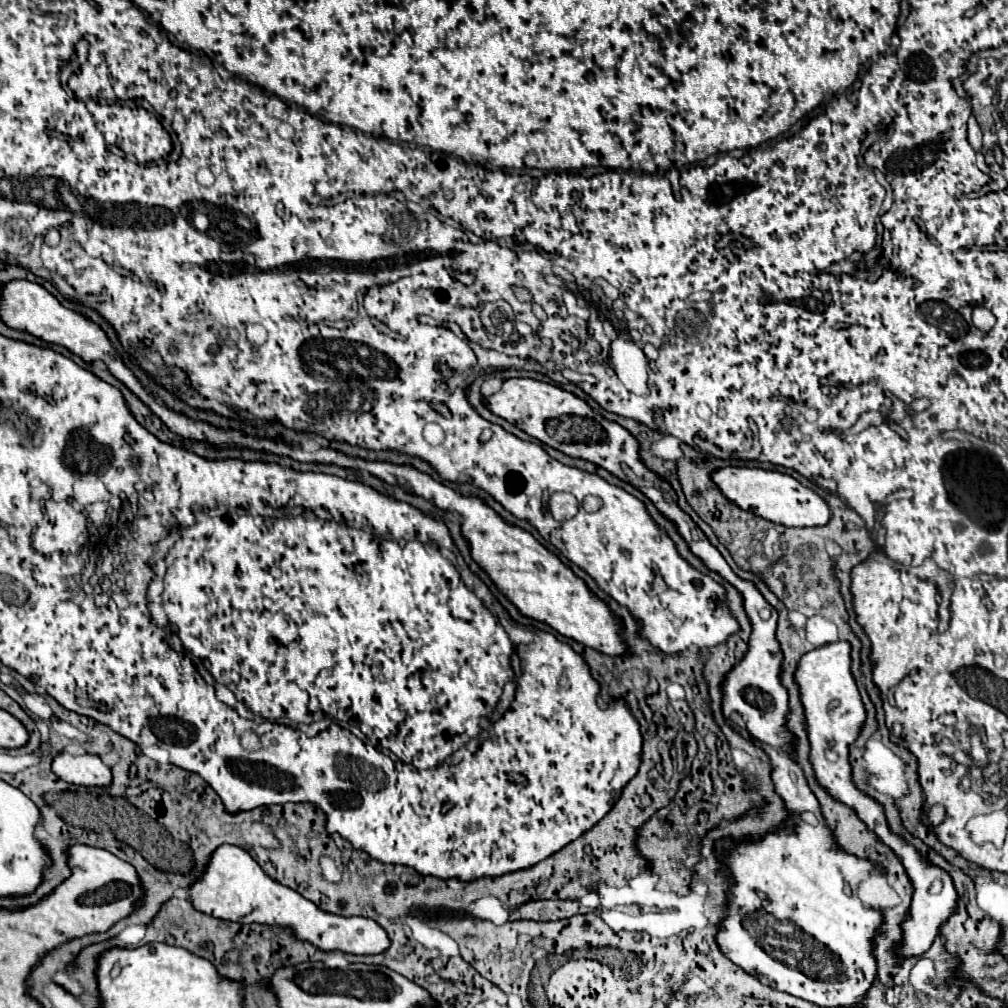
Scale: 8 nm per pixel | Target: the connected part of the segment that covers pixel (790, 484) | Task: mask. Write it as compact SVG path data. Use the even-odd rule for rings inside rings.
M726 466L714 470L710 478L732 504L774 524L802 528L802 526L824 526L830 520L830 508L826 508L826 502L816 492L802 486L796 478L786 476L782 472L746 468L746 466Z

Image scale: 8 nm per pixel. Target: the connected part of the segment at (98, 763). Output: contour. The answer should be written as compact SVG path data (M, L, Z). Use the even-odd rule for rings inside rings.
M58 752L52 758L52 772L62 780L80 786L108 786L112 780L110 768L96 754L72 756L68 752Z

